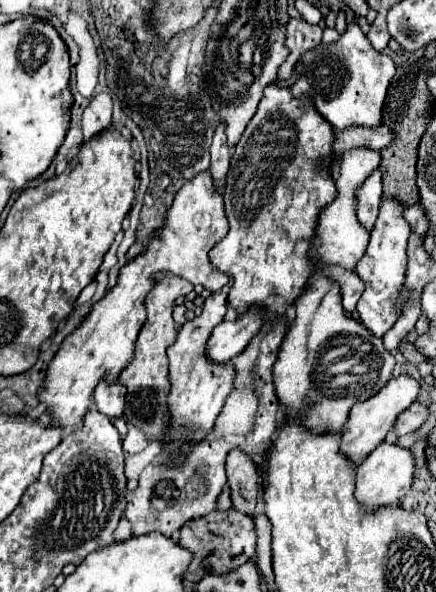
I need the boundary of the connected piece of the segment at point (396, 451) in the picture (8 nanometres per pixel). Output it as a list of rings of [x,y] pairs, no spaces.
[[[384,440],[378,450],[372,450],[364,462],[358,466],[358,480],[356,480],[356,498],[364,504],[368,512],[376,510],[378,506],[398,504],[400,498],[410,490],[416,472],[416,458],[408,448],[402,448],[396,442]]]

